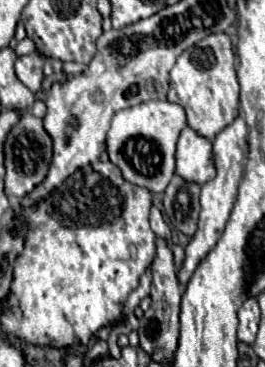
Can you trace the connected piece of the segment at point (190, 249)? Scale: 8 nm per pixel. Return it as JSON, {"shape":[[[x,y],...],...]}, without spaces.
{"shape":[[[243,117],[235,119],[235,123],[231,123],[223,131],[219,131],[219,135],[215,135],[215,139],[213,139],[217,177],[213,181],[207,181],[205,185],[201,185],[201,213],[199,213],[197,233],[191,237],[189,245],[185,247],[183,265],[177,269],[177,279],[179,279],[181,285],[187,285],[193,271],[209,255],[209,251],[215,247],[215,243],[219,241],[219,237],[221,237],[221,233],[223,233],[223,229],[227,225],[227,219],[231,215],[231,207],[233,207],[233,203],[237,199],[237,187],[239,187],[241,177],[243,177],[241,161],[243,161],[245,143],[247,143],[247,125],[245,125]]]}

